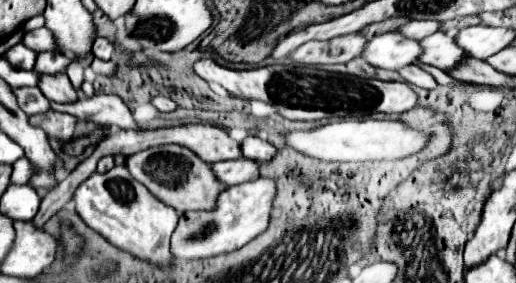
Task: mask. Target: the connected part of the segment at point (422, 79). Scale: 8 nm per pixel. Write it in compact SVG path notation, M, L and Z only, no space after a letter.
M408 66L408 68L400 68L400 70L396 70L400 76L402 76L402 80L406 82L406 84L414 84L414 86L420 86L420 88L436 88L438 84L434 82L434 78L428 74L428 72L424 72L422 68L418 68L418 66Z

